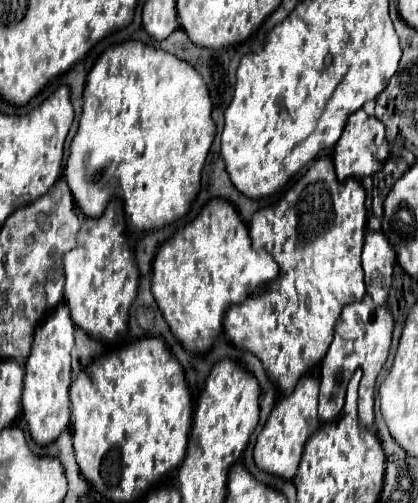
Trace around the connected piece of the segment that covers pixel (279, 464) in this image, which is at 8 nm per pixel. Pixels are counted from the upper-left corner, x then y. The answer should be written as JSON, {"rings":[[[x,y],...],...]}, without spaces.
{"rings":[[[301,376],[295,390],[275,404],[275,408],[269,414],[263,430],[257,436],[257,444],[253,450],[255,464],[261,470],[265,470],[269,474],[283,476],[283,478],[295,476],[295,472],[299,468],[303,444],[311,436],[311,432],[315,432],[315,428],[319,428],[317,394],[319,394],[319,380],[313,376]]]}

